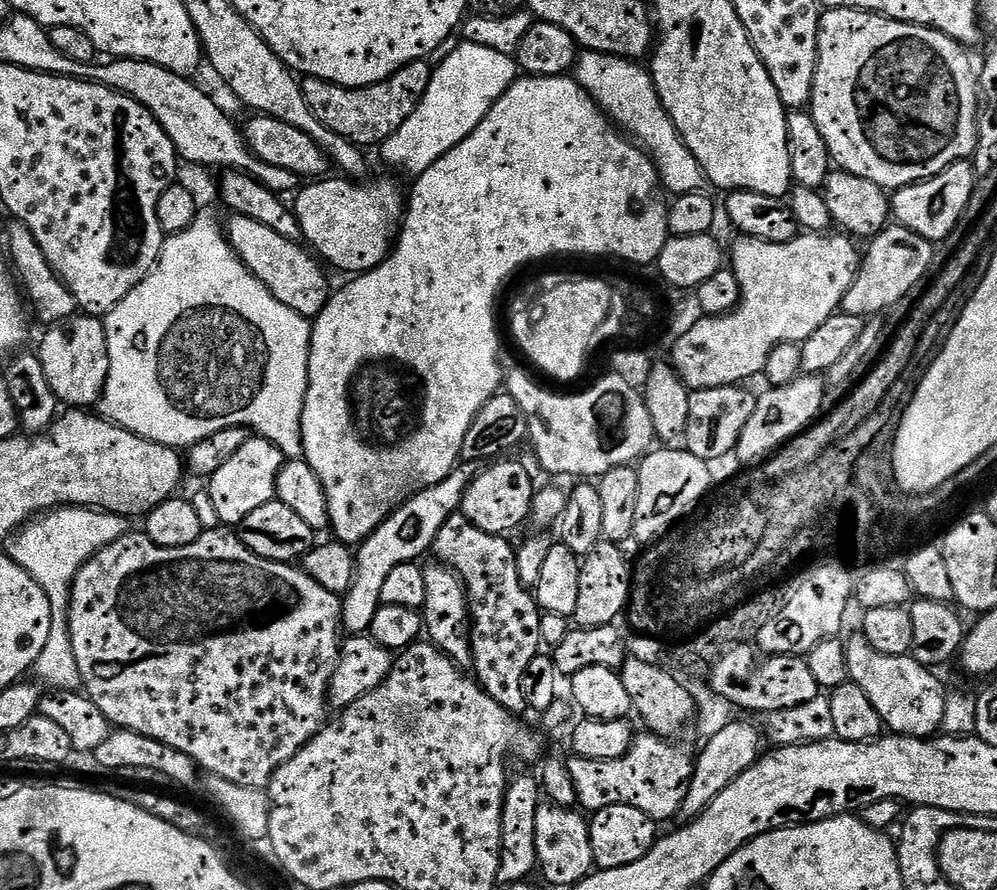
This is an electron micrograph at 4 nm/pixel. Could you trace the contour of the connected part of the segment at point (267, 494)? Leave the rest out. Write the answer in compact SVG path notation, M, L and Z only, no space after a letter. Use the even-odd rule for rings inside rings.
M253 435L246 442L246 446L238 450L238 454L233 454L210 477L206 493L213 503L214 510L217 511L221 525L239 526L246 518L246 514L254 514L258 506L266 506L266 502L276 499L278 470L284 465L285 459L284 452L278 450L278 446L274 446L262 436Z

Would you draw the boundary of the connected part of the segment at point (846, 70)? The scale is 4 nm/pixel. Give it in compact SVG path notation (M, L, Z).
M829 8L821 15L818 30L818 62L814 70L814 90L810 111L822 138L828 143L828 153L832 155L837 169L858 174L885 190L905 188L919 180L928 180L946 170L954 162L968 160L976 151L976 110L978 107L978 76L972 72L965 49L957 40L951 40L933 28L921 24L907 24L901 20L891 20L878 12L864 12L861 8Z

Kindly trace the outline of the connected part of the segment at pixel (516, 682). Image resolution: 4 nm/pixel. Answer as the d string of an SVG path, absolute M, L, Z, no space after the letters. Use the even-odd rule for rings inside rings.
M458 511L446 522L442 522L442 530L438 530L438 538L431 546L436 552L435 559L441 564L448 565L461 580L464 581L464 592L468 596L468 618L470 621L470 639L472 641L471 671L477 684L484 692L498 702L507 712L524 714L529 711L526 697L522 695L522 677L534 658L541 655L540 643L540 605L535 595L524 585L522 578L518 578L518 562L516 561L516 548L511 539L494 534L486 534L486 530L478 530L466 518L464 513Z

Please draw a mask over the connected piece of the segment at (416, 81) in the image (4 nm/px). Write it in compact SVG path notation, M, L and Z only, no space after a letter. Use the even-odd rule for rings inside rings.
M422 59L402 66L390 78L365 88L347 88L317 76L304 76L302 87L306 106L310 106L314 118L318 118L322 126L352 144L379 146L406 122L406 118L410 118L410 114L414 114L418 102L422 102L426 94L426 86L430 86L432 70L433 65Z

